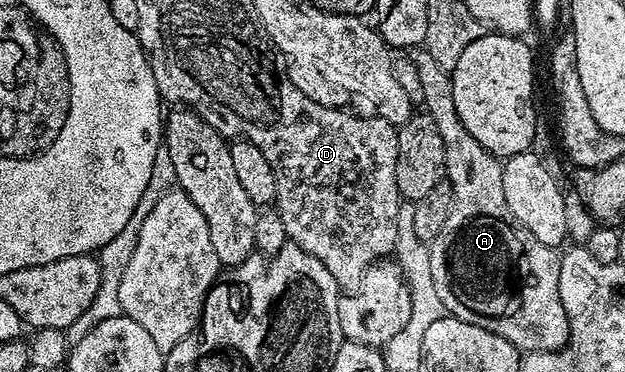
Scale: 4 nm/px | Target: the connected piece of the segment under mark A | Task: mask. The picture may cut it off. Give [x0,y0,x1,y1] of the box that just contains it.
[413,49,567,352]

